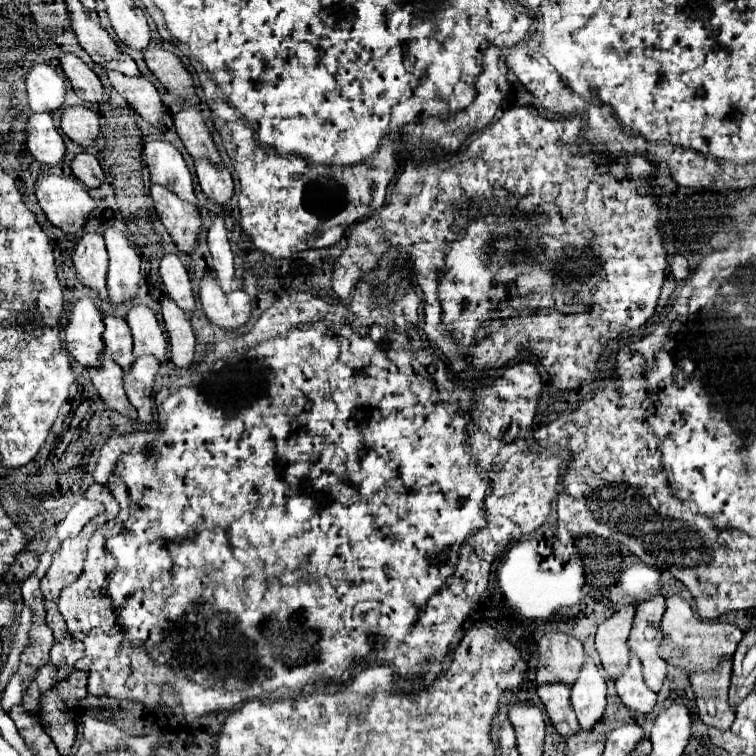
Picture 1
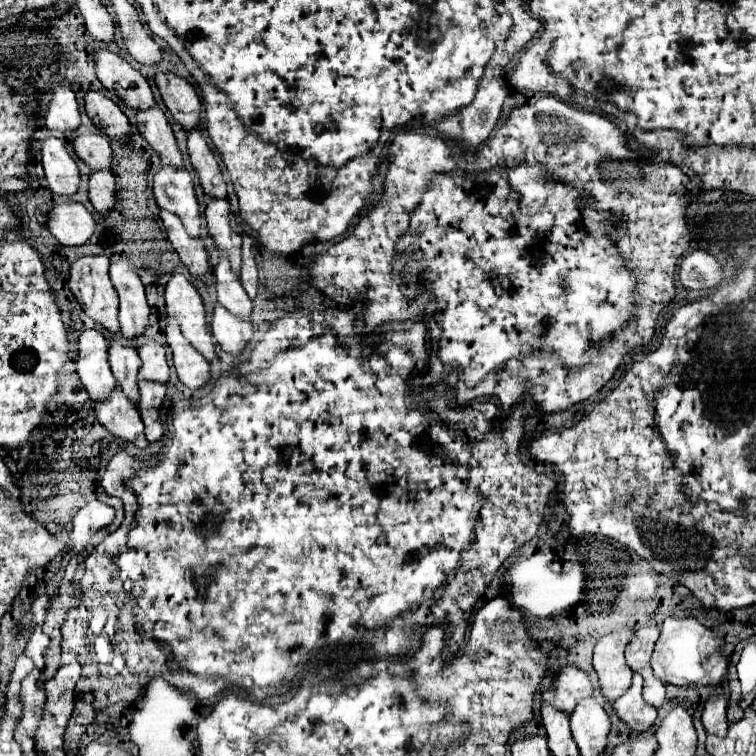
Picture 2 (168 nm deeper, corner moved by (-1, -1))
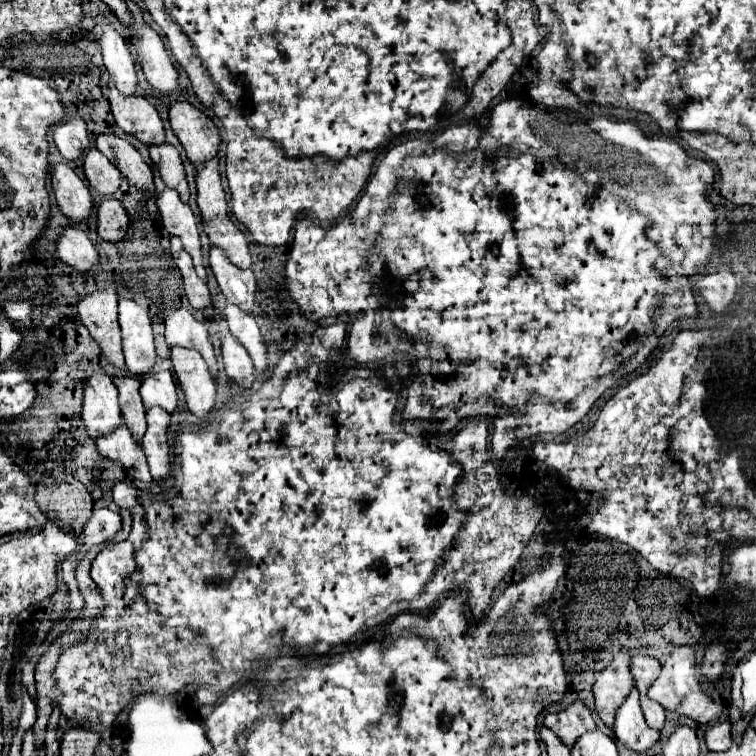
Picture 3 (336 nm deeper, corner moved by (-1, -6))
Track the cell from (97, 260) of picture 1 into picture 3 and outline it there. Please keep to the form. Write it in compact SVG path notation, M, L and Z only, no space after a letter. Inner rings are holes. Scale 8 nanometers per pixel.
M111 286L87 294L79 304L79 318L83 326L101 346L103 354L117 368L125 368L121 350L121 330L117 322L117 292Z

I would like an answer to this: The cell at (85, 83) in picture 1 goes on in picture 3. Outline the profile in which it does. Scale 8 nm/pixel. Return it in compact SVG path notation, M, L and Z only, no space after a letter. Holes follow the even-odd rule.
M97 134L95 146L129 178L133 186L145 192L153 190L153 172L135 146L113 134Z

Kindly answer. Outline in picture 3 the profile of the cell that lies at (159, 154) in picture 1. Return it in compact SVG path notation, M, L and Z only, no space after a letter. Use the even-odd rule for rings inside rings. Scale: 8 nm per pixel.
M165 188L157 196L157 208L161 222L165 230L173 236L179 236L183 242L183 248L187 254L191 254L193 264L197 274L205 280L205 266L201 262L201 242L199 242L199 230L197 230L197 220L189 204L181 202L179 192L173 188Z

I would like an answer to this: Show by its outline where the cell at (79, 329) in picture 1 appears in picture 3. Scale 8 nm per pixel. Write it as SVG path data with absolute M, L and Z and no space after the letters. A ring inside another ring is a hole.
M103 368L95 370L85 380L85 398L83 398L81 418L91 438L111 432L123 420L119 402L117 402L117 388Z

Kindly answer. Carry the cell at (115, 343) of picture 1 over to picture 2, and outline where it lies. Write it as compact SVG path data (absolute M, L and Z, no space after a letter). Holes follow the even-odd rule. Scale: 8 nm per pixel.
M113 343L109 349L109 365L111 371L123 389L123 393L133 401L133 405L139 405L139 387L137 387L137 371L139 371L139 355L133 347L123 347L119 343Z

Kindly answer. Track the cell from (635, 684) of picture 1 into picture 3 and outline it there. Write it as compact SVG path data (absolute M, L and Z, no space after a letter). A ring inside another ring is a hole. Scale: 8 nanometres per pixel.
M633 688L627 700L619 706L615 714L613 732L629 750L635 752L643 752L659 740L659 730L651 730L643 718L637 688Z

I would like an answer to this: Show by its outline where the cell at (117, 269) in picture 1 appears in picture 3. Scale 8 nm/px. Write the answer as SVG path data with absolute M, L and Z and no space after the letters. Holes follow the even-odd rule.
M119 300L119 324L123 334L123 354L125 364L133 376L143 376L151 372L155 364L155 346L151 320L143 306L135 300Z

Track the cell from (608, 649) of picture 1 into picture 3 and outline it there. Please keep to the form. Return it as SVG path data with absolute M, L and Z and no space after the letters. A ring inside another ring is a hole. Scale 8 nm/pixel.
M621 650L615 658L597 674L593 684L595 710L599 718L611 728L615 720L615 710L623 704L627 694L633 690L635 682L629 674L629 654Z

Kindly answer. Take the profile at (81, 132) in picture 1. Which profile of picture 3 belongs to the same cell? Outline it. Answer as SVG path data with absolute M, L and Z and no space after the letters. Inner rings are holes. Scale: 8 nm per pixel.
M91 148L85 154L85 176L89 184L99 192L99 194L113 194L119 184L121 184L121 172L111 166L109 158L105 158L97 148Z

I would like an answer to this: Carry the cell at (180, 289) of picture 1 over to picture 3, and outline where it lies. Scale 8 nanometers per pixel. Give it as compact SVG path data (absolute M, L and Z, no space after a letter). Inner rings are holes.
M171 308L165 318L165 340L169 346L195 348L205 358L213 378L217 378L217 358L203 320L197 320L189 308Z

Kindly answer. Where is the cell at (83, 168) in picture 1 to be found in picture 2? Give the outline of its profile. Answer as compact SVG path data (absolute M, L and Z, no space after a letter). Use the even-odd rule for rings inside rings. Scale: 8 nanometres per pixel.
M103 169L89 177L89 201L99 215L109 215L115 205L115 179L113 173Z

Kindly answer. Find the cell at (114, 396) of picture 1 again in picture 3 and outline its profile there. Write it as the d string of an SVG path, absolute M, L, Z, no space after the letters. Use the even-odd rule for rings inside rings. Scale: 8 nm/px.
M119 424L113 432L103 434L95 440L99 454L115 460L117 464L121 464L133 478L143 480L143 482L151 482L151 474L149 474L149 466L143 454L143 448L135 442L135 436L131 434L131 430L125 424Z

